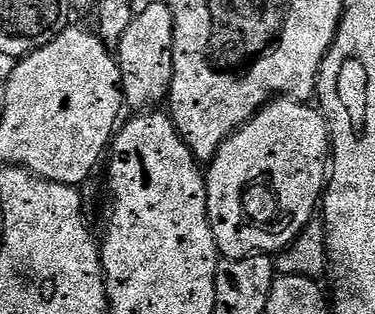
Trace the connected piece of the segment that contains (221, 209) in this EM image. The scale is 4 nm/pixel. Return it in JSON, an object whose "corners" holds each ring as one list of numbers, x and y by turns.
{"corners":[[285,97,267,103,245,126,226,139,210,160,205,172,208,217,220,249,232,246,235,239,250,253,281,253,310,226,324,195,328,160,332,155,326,116,317,106,310,106,314,105]]}

